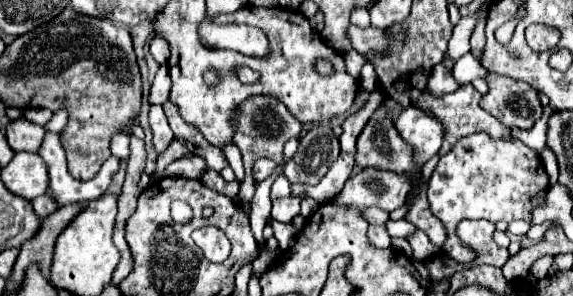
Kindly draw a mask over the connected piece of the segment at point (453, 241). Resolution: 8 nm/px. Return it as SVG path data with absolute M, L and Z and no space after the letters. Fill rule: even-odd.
M472 133L462 137L450 153L446 153L428 183L428 203L432 213L446 227L446 243L442 251L450 257L458 257L460 263L472 261L472 251L462 247L456 237L456 225L462 219L488 219L496 221L514 221L522 219L532 223L532 211L546 203L548 191L548 173L542 165L540 155L516 141L494 141L488 133Z

